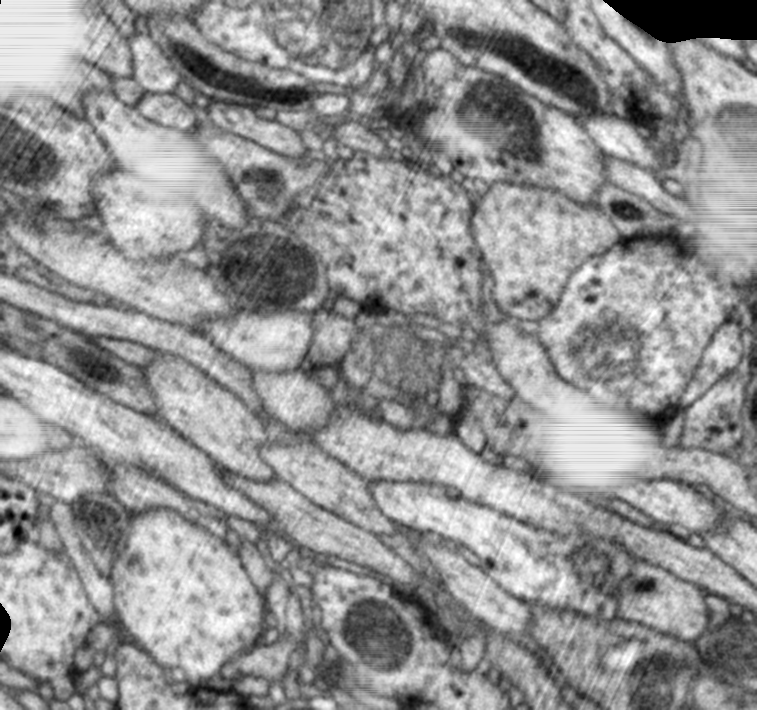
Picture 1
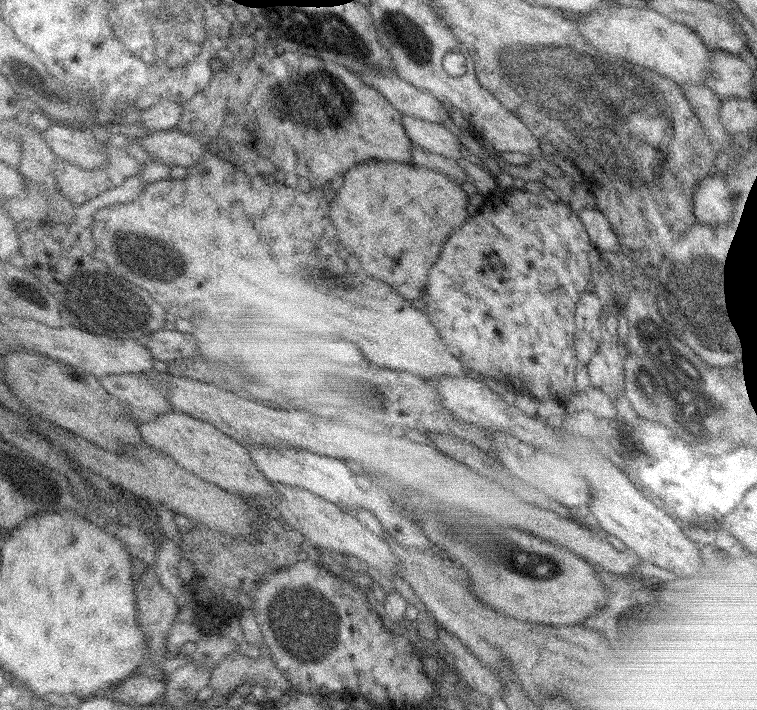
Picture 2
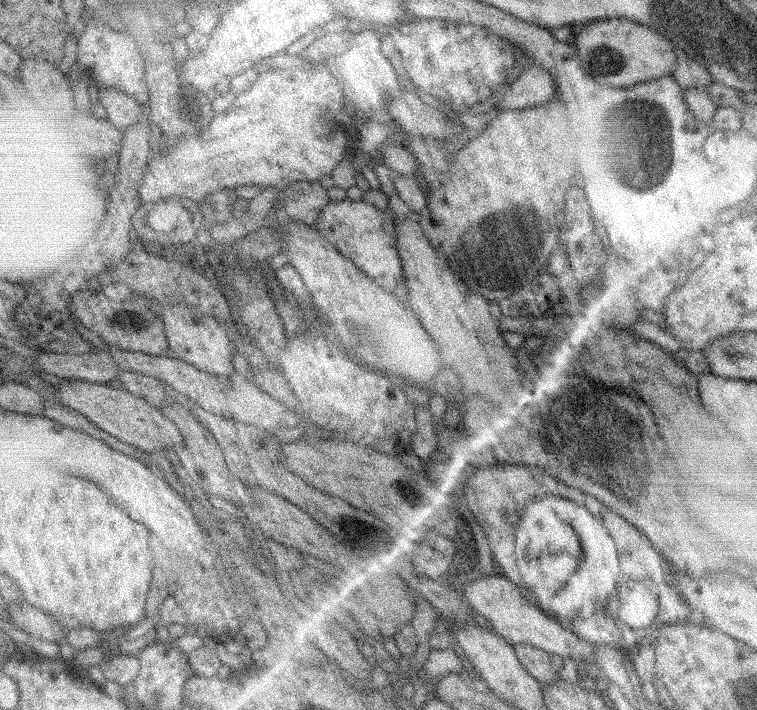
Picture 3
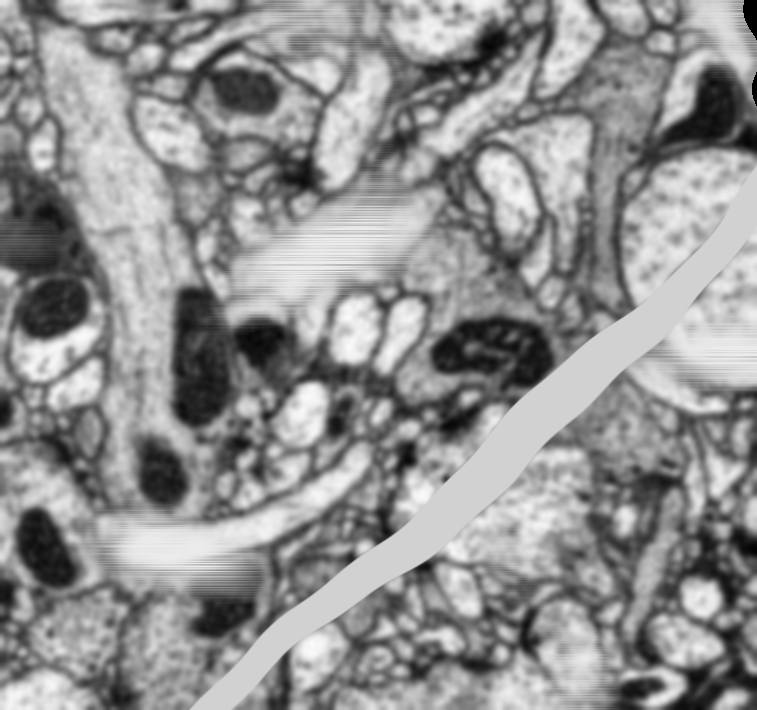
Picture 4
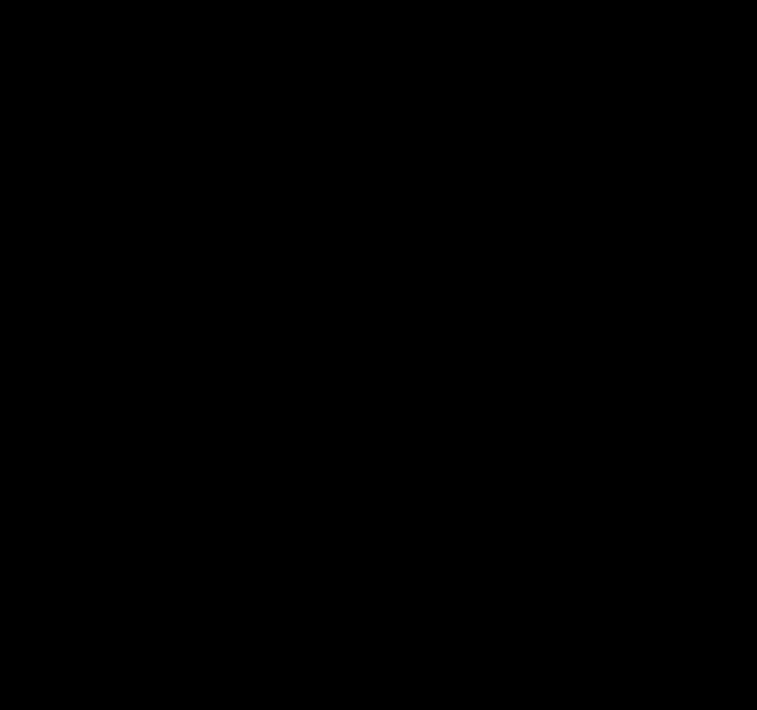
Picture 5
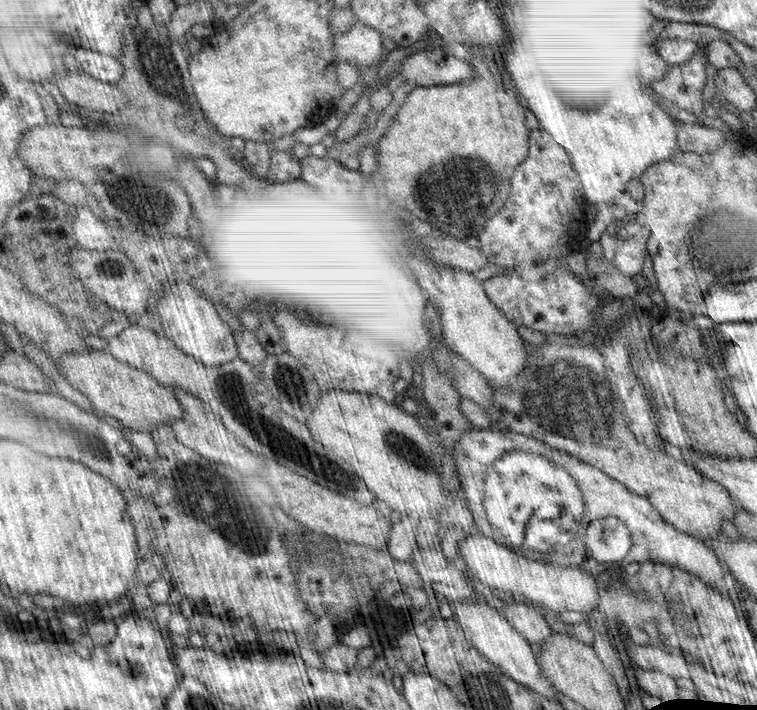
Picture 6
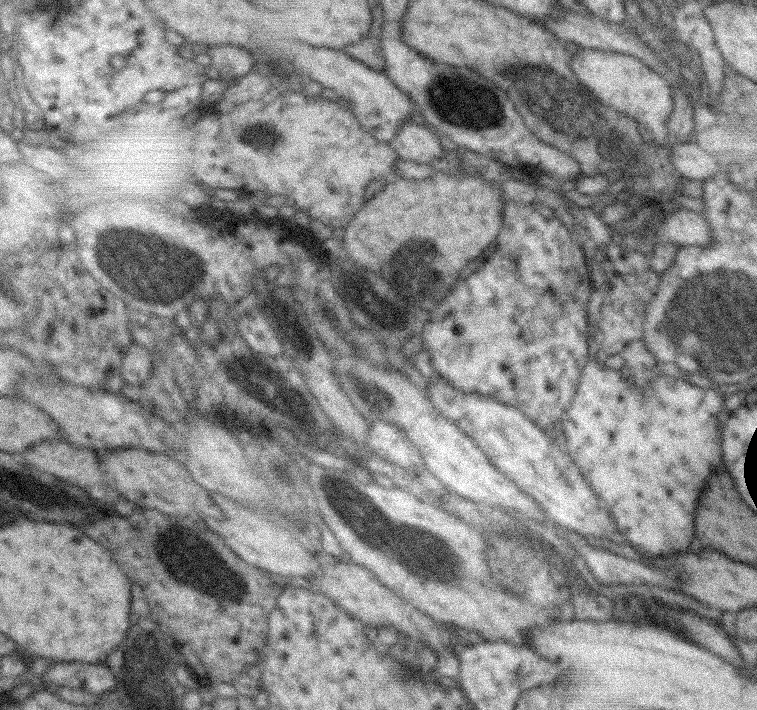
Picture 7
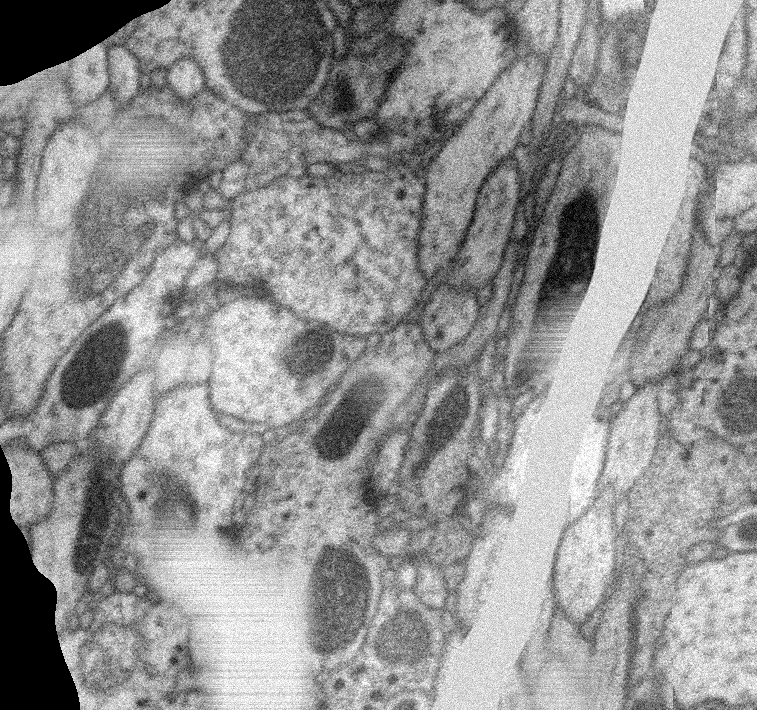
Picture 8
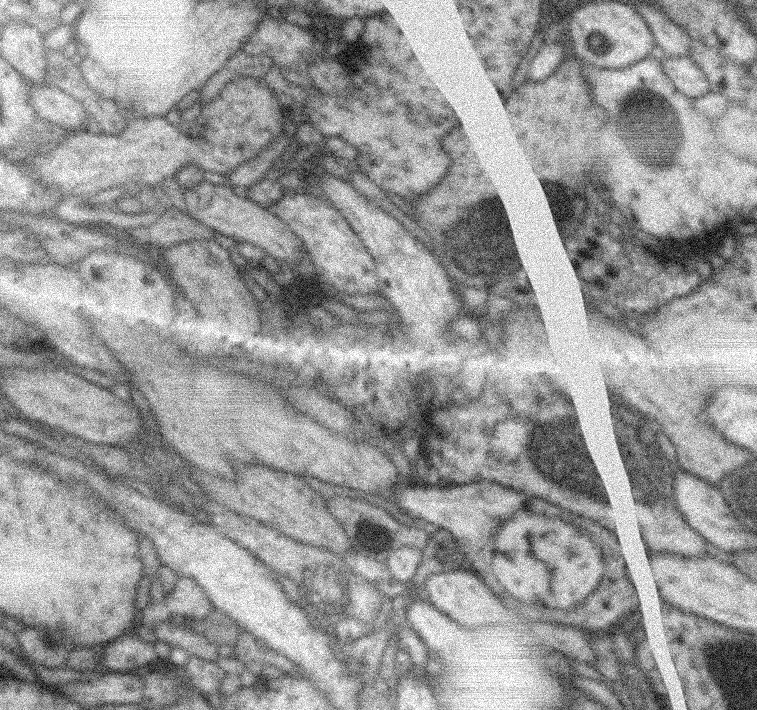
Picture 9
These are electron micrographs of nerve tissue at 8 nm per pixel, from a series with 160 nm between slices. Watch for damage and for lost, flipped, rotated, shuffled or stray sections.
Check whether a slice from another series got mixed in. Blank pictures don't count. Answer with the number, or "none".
4

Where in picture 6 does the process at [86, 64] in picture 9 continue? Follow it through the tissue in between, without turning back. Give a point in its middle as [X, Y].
[109, 69]

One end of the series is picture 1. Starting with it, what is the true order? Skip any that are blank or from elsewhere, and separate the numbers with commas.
1, 2, 8, 7, 6, 3, 9

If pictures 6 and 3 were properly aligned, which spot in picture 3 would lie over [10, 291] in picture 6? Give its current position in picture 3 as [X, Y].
[40, 339]

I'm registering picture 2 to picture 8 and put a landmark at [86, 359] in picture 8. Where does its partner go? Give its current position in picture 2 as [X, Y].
[418, 42]

